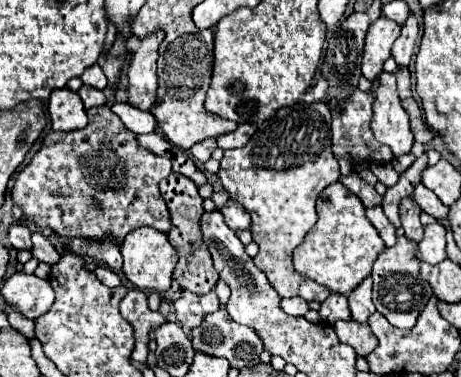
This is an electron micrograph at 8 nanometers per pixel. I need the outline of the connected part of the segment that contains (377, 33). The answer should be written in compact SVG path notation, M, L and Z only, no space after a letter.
M378 17L366 35L366 45L364 45L364 55L362 55L362 75L366 79L374 79L382 73L384 61L390 57L392 43L400 35L400 27L396 21Z

